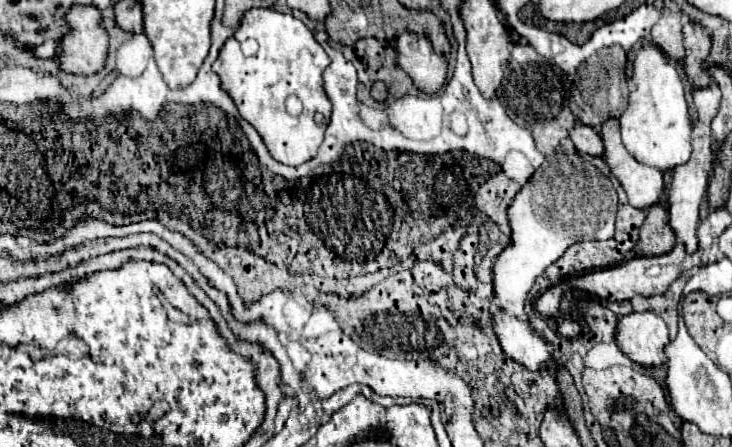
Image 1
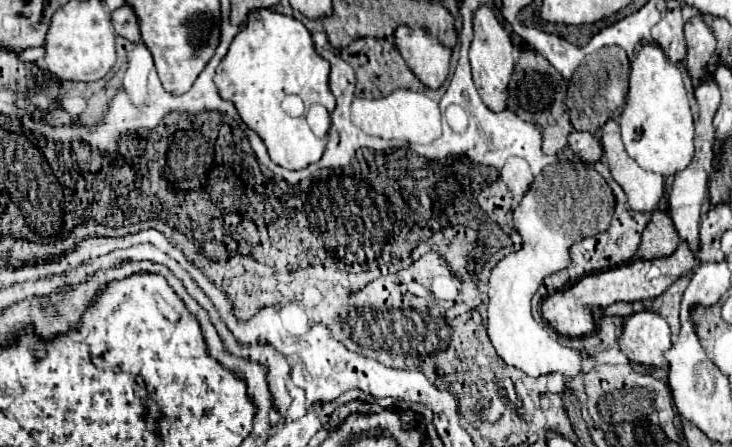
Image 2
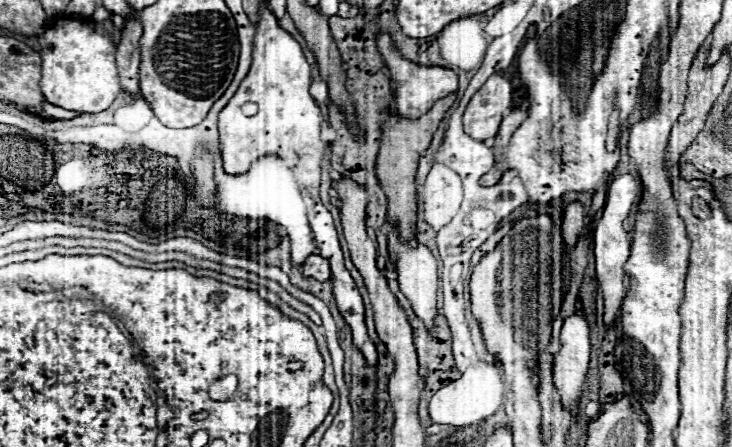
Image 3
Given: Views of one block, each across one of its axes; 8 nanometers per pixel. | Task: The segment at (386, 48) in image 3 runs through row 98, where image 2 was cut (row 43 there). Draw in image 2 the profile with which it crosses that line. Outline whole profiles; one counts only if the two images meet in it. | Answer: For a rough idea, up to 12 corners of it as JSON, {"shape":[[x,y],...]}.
{"shape":[[400,26],[396,48],[414,76],[438,90],[450,50],[428,30]]}

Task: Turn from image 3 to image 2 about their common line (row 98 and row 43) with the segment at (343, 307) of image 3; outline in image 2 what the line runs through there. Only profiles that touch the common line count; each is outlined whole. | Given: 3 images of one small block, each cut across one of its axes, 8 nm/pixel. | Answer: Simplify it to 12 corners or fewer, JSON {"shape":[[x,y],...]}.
{"shape":[[254,10],[214,84],[272,162],[302,170],[326,138],[280,102],[332,112],[328,60],[300,20]]}

